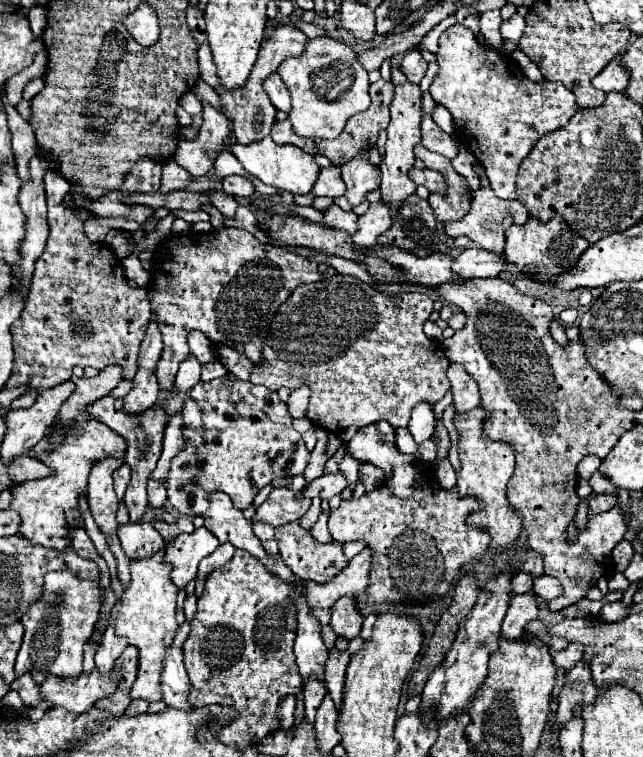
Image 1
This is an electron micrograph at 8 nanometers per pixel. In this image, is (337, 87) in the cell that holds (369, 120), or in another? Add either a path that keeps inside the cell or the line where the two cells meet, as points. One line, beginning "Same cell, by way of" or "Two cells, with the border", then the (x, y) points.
Two cells, with the border (288, 118), (294, 133), (300, 137), (335, 139), (342, 133), (346, 121), (350, 117), (363, 113), (370, 106), (369, 86), (371, 84)

